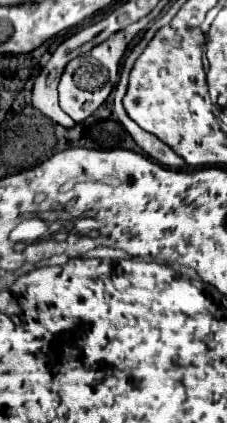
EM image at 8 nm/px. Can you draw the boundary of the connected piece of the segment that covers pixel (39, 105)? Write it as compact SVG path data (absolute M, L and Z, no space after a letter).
M33 92L33 106L37 110L41 110L45 116L49 116L53 122L65 126L65 128L73 128L75 124L67 124L69 116L59 108L57 104L57 92Z

